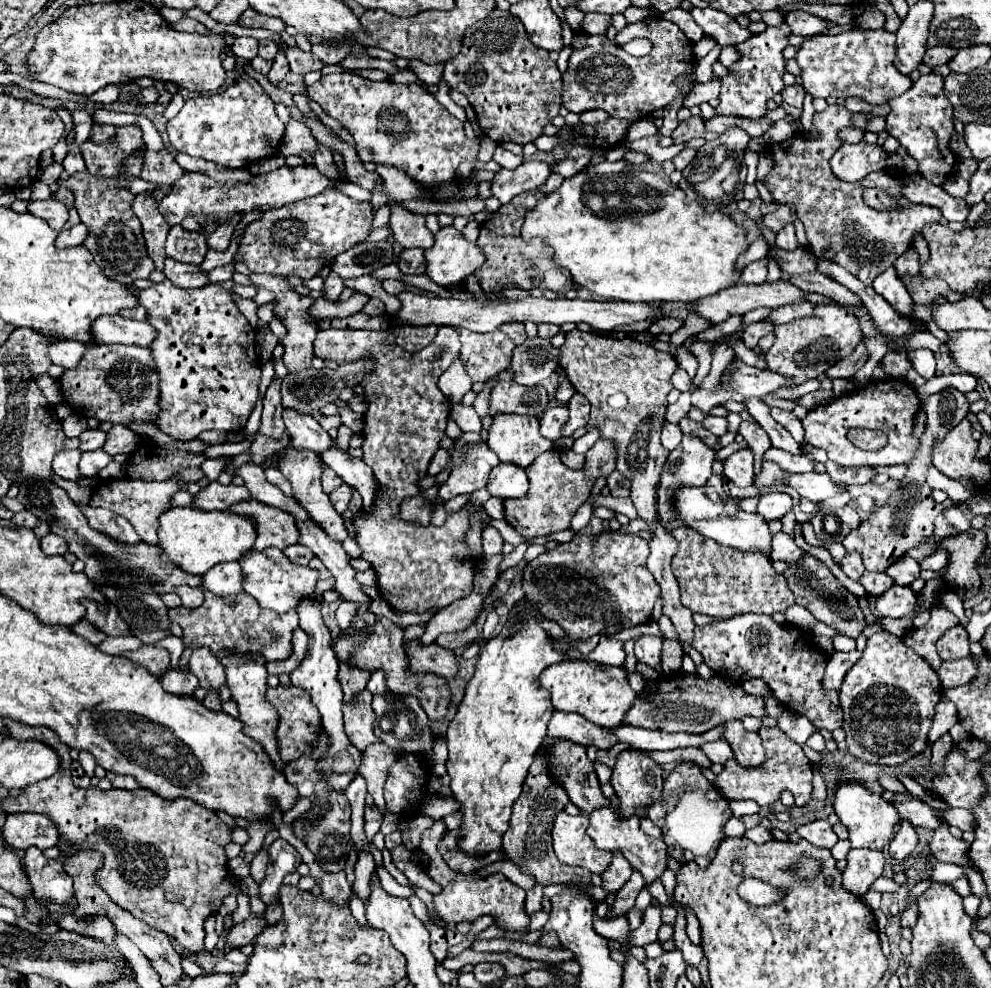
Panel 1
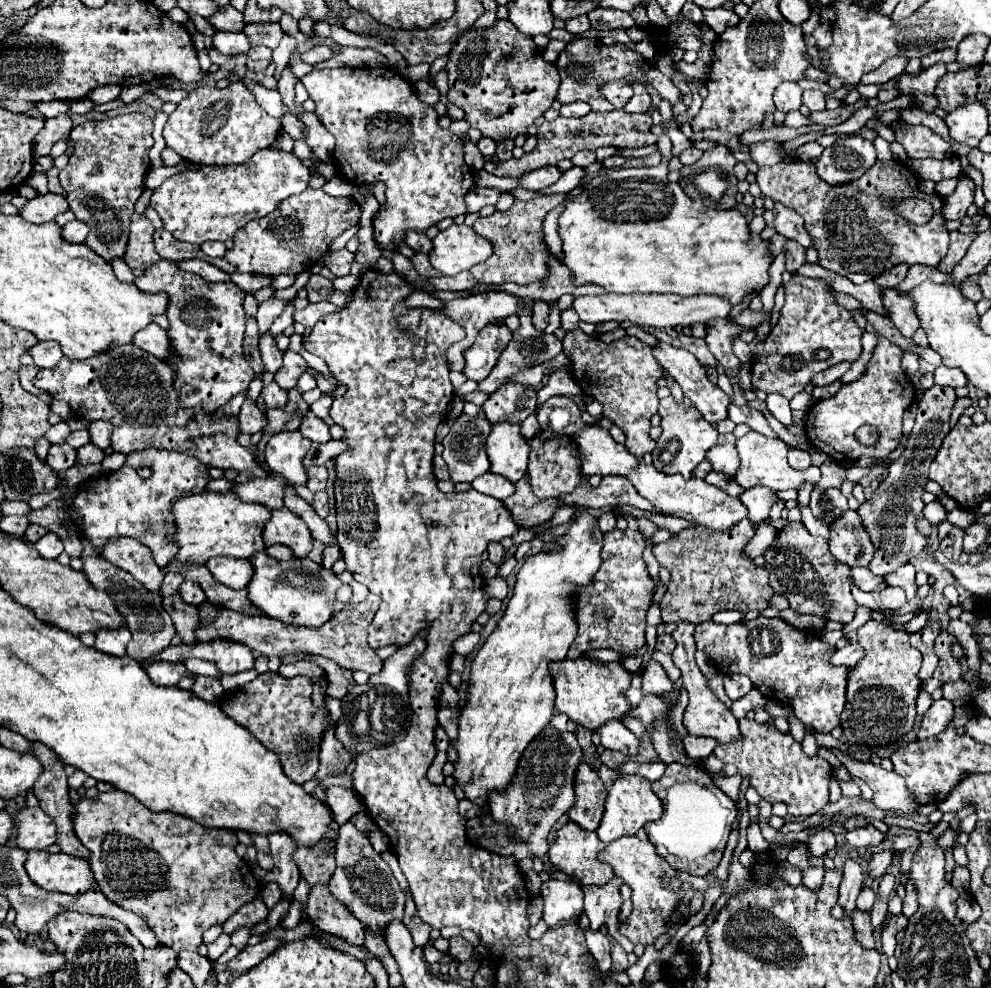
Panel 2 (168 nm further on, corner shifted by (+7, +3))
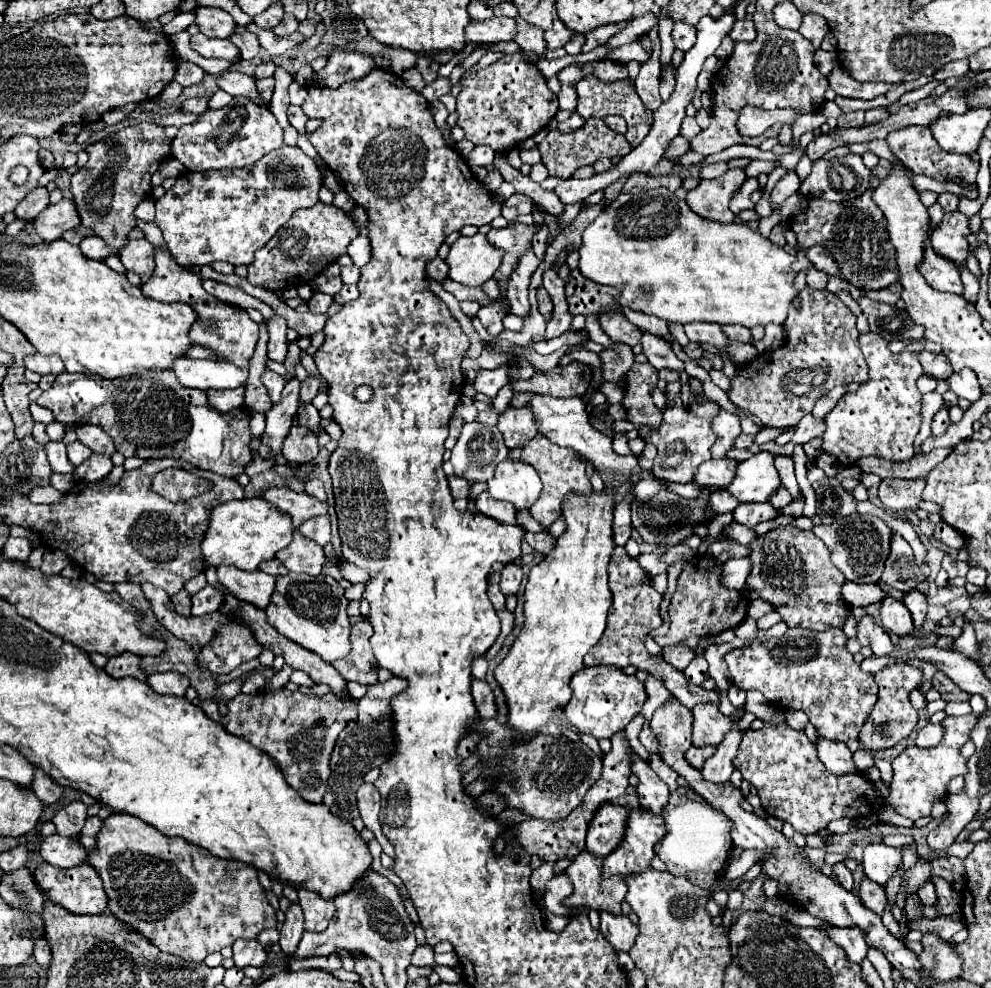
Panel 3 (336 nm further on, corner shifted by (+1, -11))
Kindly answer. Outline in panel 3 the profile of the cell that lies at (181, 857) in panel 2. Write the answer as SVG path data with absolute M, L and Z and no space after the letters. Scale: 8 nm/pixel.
M110 814L98 834L98 850L88 862L98 870L104 890L110 898L108 908L116 918L140 930L152 944L168 954L176 954L188 962L202 962L208 954L232 946L238 938L252 940L266 928L276 928L276 912L266 900L266 892L258 882L258 872L242 862L224 862L208 850L188 844L184 838L170 838L130 814Z

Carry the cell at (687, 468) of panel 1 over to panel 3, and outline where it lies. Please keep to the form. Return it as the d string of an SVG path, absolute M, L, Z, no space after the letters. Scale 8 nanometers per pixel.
M690 378L688 382L690 382L690 392L692 392L688 404L684 404L680 400L680 386L682 386L680 380L668 382L666 384L666 400L674 402L674 406L664 410L662 424L658 428L644 426L644 430L640 430L642 438L648 444L654 444L658 448L658 456L654 458L652 474L656 474L658 478L680 482L680 484L688 484L692 480L694 470L702 462L710 460L710 446L714 444L714 438L716 438L712 428L710 428L710 422L720 410L720 406L716 402L712 402L710 398L704 396L702 382L698 378Z

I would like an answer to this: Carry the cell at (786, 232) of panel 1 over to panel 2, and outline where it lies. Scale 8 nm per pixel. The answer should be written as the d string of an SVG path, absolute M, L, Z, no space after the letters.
M786 240L782 252L786 256L786 270L788 272L794 272L796 268L800 268L800 264L806 262L804 260L804 248L798 242L794 242L794 240Z

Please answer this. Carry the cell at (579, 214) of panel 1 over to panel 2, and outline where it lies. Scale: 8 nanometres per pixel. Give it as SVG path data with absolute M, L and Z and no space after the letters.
M662 162L654 168L648 168L648 166L644 166L644 168L604 168L594 178L590 178L590 186L584 182L582 192L578 196L574 196L570 202L566 202L564 212L558 218L558 234L562 240L562 252L564 252L562 262L564 262L564 266L570 268L574 284L576 286L598 284L606 292L616 292L616 294L632 294L632 292L642 292L642 294L656 292L656 294L680 294L680 296L718 294L718 296L726 296L728 300L732 300L732 304L738 304L742 300L742 296L752 290L762 290L768 284L768 266L772 262L772 256L768 252L768 244L760 236L756 236L756 238L750 236L748 222L738 210L734 210L734 208L732 210L704 208L702 200L690 200L678 184L668 182L666 174L668 174L666 162Z

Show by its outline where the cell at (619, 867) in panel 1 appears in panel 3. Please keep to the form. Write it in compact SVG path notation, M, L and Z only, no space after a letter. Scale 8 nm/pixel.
M600 912L600 918L602 918L600 930L608 938L608 942L618 952L630 952L636 936L638 936L638 926L632 924L628 920L628 916L610 916L610 914Z

